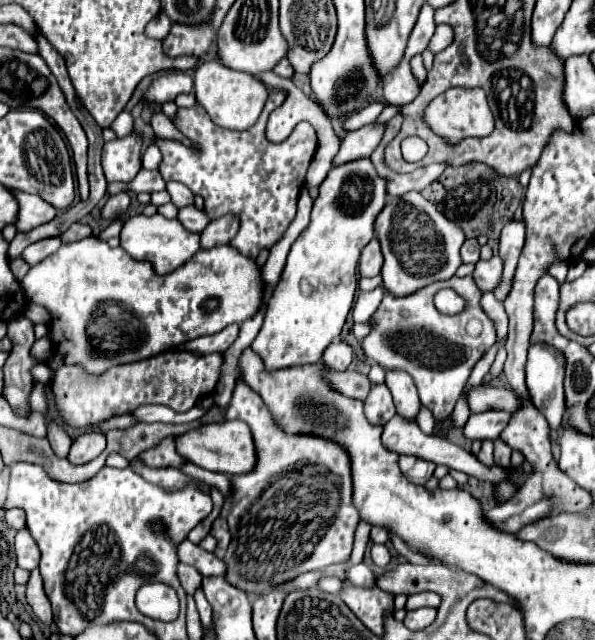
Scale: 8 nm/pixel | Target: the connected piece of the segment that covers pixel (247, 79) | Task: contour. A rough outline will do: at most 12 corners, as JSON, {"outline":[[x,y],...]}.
{"outline":[[208,60],[194,96],[214,124],[246,130],[268,90],[256,76]]}

